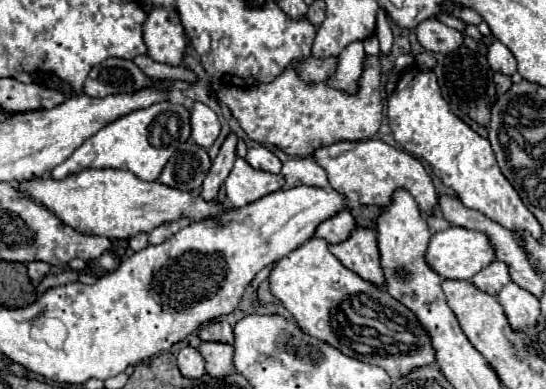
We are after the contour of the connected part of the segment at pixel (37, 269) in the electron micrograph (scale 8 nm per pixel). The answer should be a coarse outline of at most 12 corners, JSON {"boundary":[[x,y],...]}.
{"boundary":[[29,262],[29,278],[39,282],[49,272],[47,262]]}

